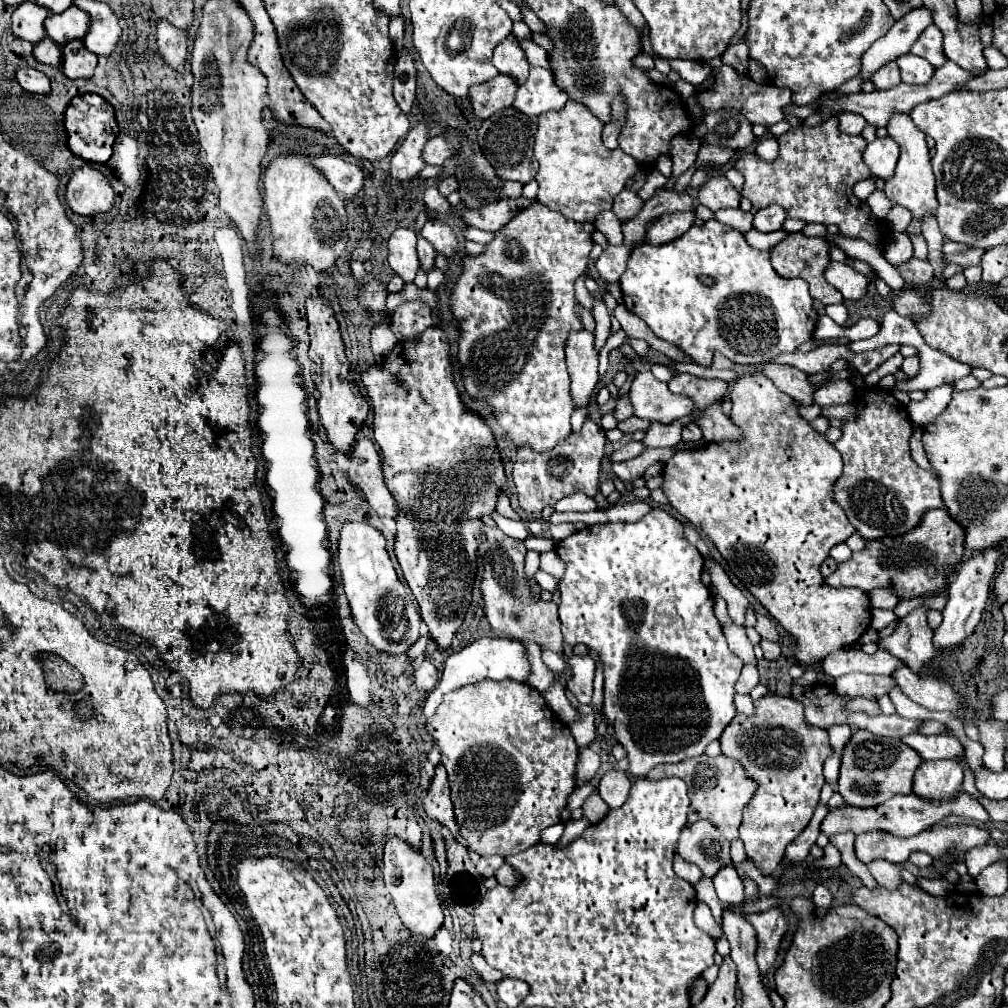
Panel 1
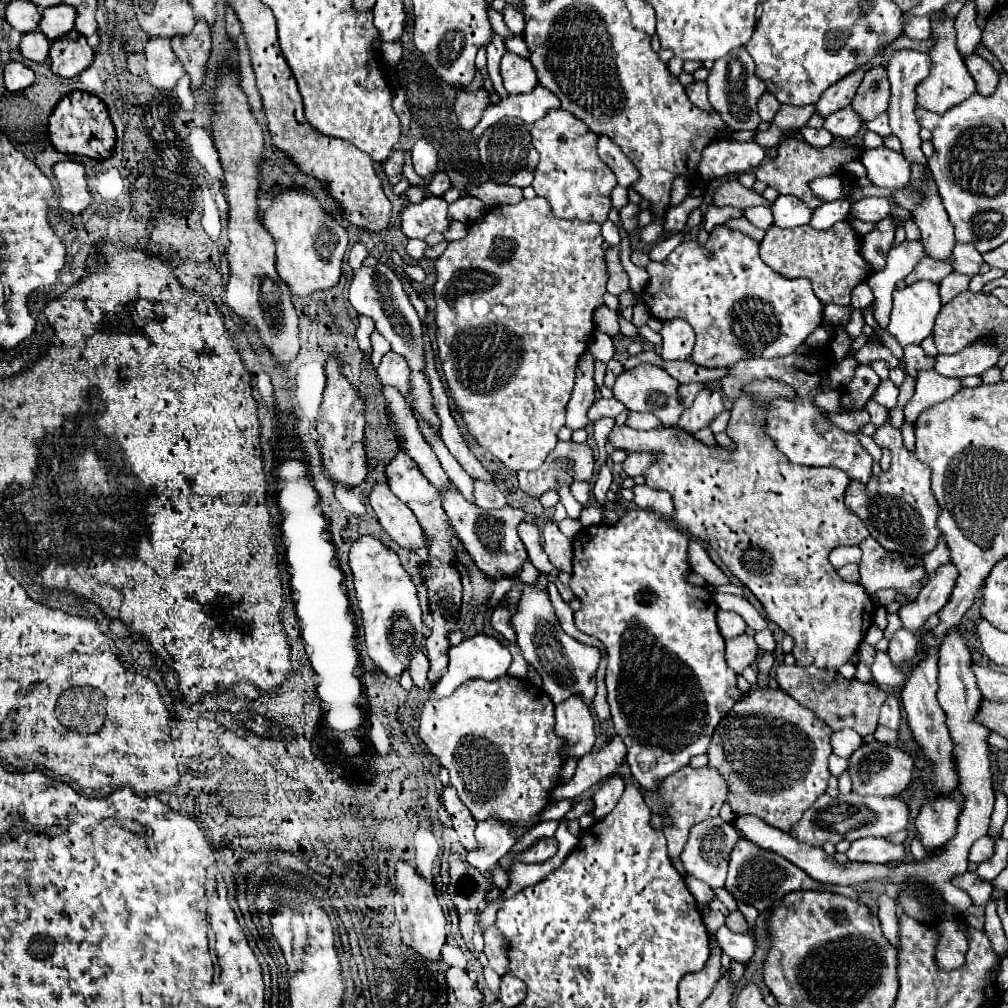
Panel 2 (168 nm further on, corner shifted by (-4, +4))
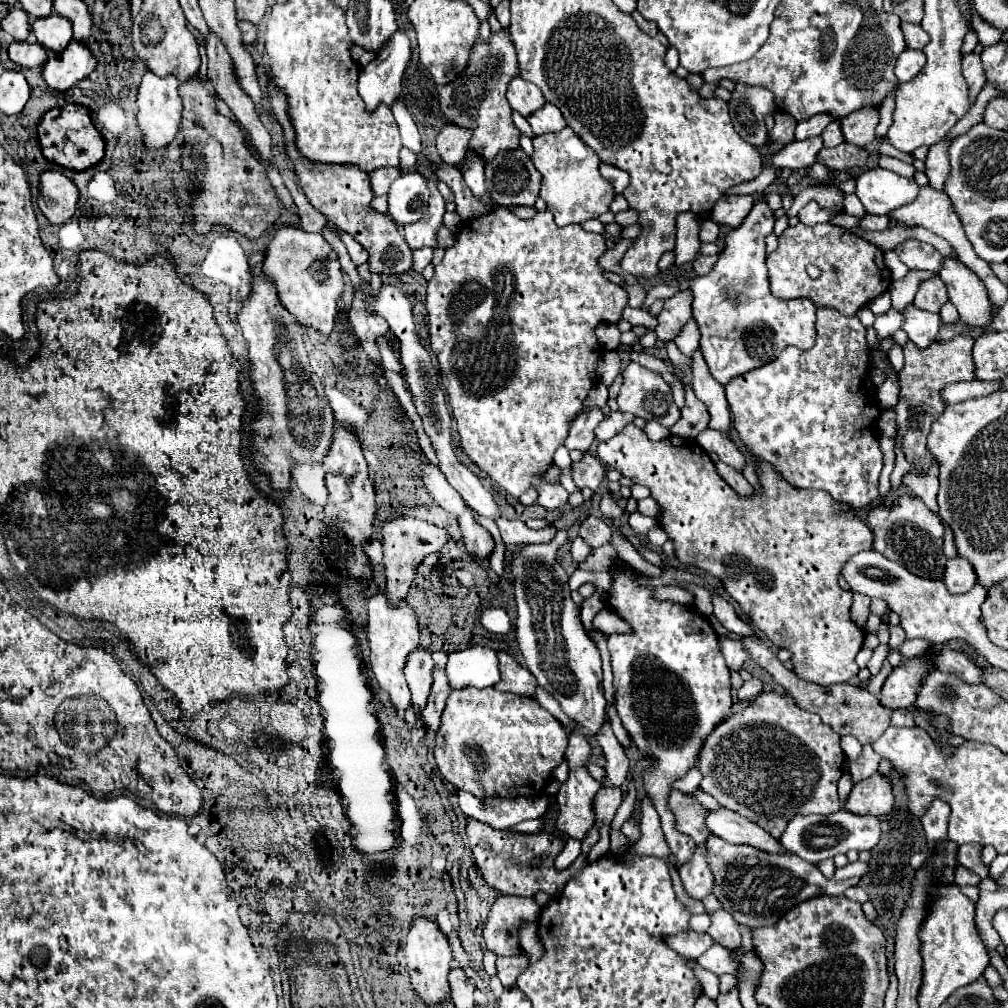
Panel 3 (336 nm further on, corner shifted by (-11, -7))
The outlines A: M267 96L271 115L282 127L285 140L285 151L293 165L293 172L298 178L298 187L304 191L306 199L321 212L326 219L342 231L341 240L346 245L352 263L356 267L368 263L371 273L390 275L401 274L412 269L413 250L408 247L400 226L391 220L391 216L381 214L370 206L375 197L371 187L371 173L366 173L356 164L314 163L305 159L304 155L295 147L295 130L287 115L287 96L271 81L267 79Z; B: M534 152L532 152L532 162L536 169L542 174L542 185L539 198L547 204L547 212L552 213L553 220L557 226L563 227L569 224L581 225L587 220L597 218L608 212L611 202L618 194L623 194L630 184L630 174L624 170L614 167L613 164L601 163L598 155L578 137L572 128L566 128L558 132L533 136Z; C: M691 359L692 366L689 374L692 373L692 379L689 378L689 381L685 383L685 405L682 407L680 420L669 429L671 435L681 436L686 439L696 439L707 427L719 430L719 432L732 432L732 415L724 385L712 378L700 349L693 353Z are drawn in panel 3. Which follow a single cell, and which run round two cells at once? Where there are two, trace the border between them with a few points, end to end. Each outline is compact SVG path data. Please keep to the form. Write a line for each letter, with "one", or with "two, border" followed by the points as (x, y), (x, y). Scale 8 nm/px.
A: two, border (343, 233), (349, 233), (365, 249), (368, 254), (368, 262)
B: two, border (601, 163), (598, 166), (598, 171), (611, 184), (616, 195)
C: two, border (689, 380), (694, 395), (705, 406), (709, 414), (708, 426)

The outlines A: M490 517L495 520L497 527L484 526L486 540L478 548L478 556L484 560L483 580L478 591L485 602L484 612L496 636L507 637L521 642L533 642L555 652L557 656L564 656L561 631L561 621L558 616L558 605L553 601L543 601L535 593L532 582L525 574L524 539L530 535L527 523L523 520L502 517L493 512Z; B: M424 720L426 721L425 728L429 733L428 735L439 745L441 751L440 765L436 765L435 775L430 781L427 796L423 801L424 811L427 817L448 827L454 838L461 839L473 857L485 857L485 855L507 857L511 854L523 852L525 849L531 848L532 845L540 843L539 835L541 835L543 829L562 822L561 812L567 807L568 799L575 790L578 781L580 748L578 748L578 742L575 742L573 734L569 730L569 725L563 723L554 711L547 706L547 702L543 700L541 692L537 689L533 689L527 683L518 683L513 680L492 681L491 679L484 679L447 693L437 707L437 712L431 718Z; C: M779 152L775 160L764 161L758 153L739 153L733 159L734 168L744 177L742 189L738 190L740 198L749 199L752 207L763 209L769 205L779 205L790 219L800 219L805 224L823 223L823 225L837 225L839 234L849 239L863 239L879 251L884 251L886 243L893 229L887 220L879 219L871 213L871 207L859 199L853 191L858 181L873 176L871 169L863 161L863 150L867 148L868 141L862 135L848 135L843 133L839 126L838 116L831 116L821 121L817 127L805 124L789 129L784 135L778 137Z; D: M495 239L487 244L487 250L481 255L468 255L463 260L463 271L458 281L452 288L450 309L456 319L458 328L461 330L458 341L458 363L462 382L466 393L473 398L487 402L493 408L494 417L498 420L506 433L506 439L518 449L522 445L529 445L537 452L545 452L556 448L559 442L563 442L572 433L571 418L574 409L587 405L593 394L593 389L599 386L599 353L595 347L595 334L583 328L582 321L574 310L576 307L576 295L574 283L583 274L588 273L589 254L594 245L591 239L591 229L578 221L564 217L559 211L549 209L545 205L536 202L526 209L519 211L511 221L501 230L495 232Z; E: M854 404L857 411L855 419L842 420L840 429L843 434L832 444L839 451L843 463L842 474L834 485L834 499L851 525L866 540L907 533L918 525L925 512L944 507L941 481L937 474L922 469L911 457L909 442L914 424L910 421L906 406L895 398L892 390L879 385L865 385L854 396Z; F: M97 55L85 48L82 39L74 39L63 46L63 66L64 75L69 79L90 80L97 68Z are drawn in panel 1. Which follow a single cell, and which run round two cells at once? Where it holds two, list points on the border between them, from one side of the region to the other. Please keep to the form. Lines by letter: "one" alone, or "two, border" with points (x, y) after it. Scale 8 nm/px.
A: two, border (496, 527), (509, 536), (522, 541)
B: two, border (440, 764), (446, 770), (451, 807), (460, 838)
C: one
D: two, border (582, 328), (573, 329), (568, 334), (563, 350), (570, 380), (570, 395), (576, 407)
E: one
F: one

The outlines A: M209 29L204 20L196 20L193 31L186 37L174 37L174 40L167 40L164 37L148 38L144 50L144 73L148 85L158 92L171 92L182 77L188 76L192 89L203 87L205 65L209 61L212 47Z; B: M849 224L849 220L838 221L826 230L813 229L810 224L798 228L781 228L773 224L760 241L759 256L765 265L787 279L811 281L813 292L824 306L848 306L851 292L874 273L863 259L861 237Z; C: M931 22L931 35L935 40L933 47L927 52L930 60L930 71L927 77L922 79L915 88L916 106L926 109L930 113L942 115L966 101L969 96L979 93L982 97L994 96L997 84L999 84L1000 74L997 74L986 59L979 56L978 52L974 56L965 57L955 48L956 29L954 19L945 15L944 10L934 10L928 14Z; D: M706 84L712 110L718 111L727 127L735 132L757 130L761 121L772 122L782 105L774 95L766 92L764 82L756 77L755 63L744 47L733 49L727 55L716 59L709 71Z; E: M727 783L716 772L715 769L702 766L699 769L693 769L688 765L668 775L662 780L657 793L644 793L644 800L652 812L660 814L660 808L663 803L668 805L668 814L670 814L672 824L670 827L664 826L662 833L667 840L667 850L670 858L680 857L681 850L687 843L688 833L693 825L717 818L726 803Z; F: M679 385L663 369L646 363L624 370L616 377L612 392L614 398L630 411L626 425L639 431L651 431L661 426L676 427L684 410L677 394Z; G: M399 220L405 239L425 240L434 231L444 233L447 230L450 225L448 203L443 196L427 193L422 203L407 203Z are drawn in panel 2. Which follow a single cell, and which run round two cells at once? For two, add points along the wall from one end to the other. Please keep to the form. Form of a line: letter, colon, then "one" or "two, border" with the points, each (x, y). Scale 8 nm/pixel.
A: two, border (172, 40), (172, 52), (182, 65), (186, 75)
B: one
C: two, border (964, 58), (964, 65), (974, 81), (976, 91)
D: two, border (765, 91), (757, 102), (757, 114), (762, 120)
E: one
F: two, border (630, 412), (650, 412), (662, 425)
G: one

